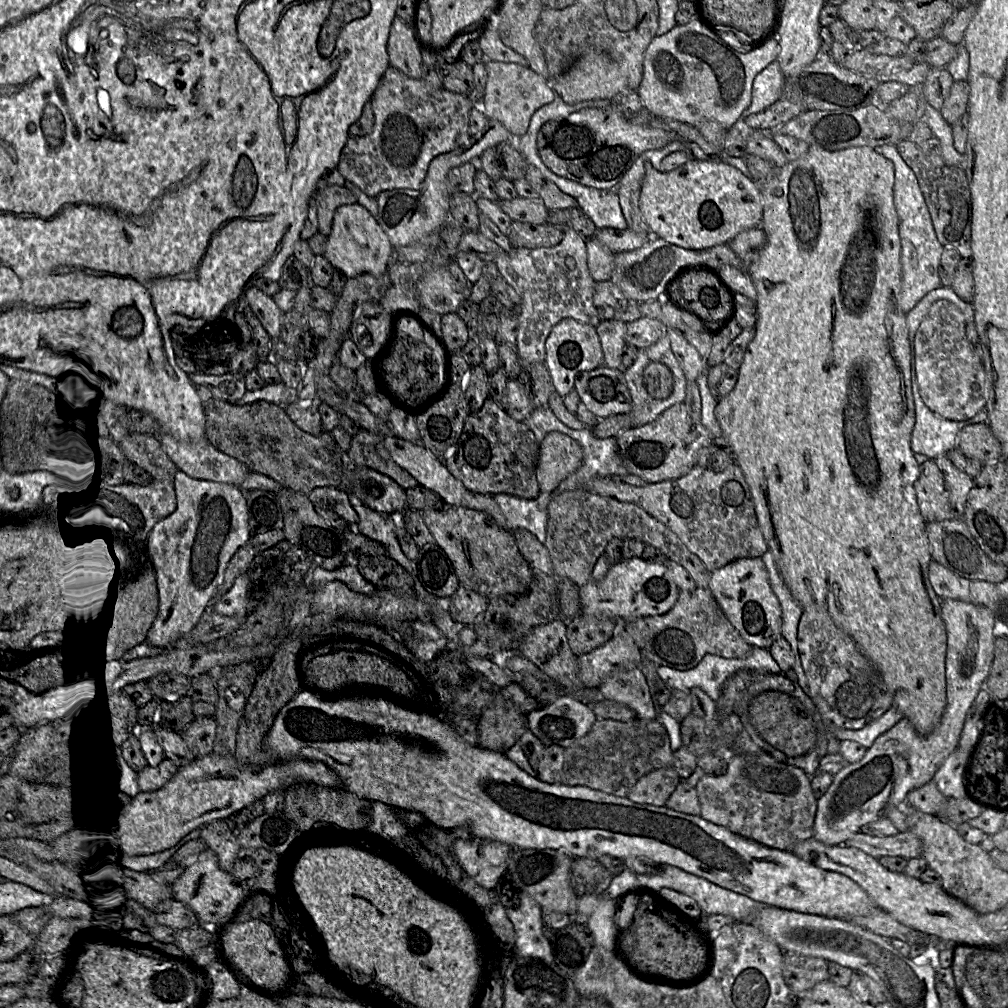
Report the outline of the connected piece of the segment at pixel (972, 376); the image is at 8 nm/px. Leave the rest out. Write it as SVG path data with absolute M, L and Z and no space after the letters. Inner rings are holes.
M948 300L931 306L915 336L916 374L920 396L936 415L952 421L974 417L986 404L983 362L966 337L966 321L958 307Z

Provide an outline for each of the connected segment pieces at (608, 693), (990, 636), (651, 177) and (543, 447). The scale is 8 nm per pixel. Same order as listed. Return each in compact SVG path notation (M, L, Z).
M640 667L613 673L598 687L598 691L603 699L631 708L636 718L653 720L659 717L660 710L653 702Z
M955 599L941 601L947 635L947 704L942 718L930 734L921 735L902 717L874 741L860 761L847 765L833 776L829 789L817 800L813 825L812 837L825 845L843 845L863 825L885 817L888 809L905 807L907 794L933 780L945 759L958 747L967 713L989 676L994 641L1000 628L992 609Z
M689 159L671 171L657 171L648 165L641 184L639 208L654 237L690 250L727 244L742 231L759 227L763 217L762 194L755 181L724 162Z
M552 431L539 444L536 478L541 492L551 493L581 465L583 451L571 437Z

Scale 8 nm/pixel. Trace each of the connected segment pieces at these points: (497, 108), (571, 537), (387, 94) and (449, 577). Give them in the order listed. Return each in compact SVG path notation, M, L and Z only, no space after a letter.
M486 60L487 83L483 98L478 105L489 120L497 120L513 135L520 137L526 133L533 113L553 101L555 91L548 80L530 67L516 63Z
M586 489L565 491L553 497L548 505L545 546L557 578L568 578L581 587L592 580L596 561L613 539L638 539L662 552L669 560L683 566L698 587L708 588L711 572L678 536L660 520L630 502L601 496Z
M389 66L382 76L378 86L372 94L369 102L372 105L374 112L374 127L371 133L365 136L352 136L349 137L340 153L339 162L337 165L338 171L343 177L355 184L366 195L376 198L381 192L392 189L418 189L424 181L431 161L438 155L451 152L455 149L467 149L470 141L469 134L469 115L471 110L476 106L476 102L472 97L465 96L459 93L451 92L444 87L433 88L426 84L423 79L413 79L403 74L398 69Z
M436 543L419 549L416 570L423 588L440 599L449 599L461 586L450 559Z

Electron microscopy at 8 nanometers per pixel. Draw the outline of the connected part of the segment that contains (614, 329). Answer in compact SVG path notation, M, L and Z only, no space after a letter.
M614 319L603 320L595 327L599 337L604 362L602 366L625 371L621 367L621 356L623 348L626 345L624 336L626 332L626 323Z

